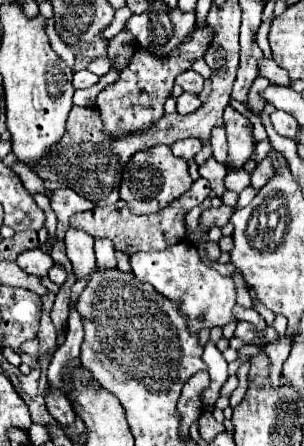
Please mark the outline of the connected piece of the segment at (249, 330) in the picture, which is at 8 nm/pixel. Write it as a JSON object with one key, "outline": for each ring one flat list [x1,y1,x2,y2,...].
{"outline":[[238,322,236,330,234,330,234,338,240,338,244,344,250,344,254,334,256,334,256,328,252,324,248,324,248,322]]}

